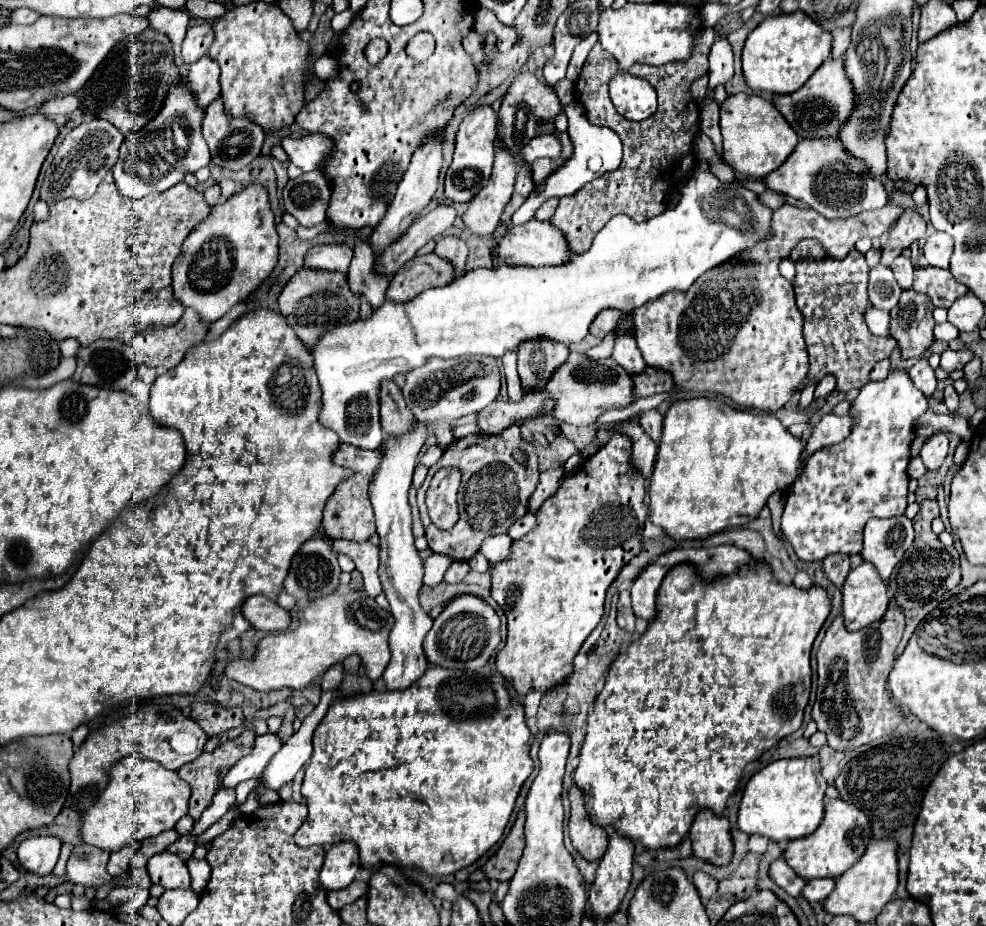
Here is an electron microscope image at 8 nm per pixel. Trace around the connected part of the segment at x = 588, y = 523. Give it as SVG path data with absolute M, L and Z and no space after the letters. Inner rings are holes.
M612 436L604 448L588 456L578 470L564 478L558 492L544 500L536 516L536 528L512 542L510 556L498 564L490 564L490 596L508 618L508 640L496 656L496 668L510 680L516 698L526 696L530 688L548 692L572 674L574 656L604 614L608 586L622 566L642 552L640 532L648 516L646 478L632 466L630 440L626 436Z

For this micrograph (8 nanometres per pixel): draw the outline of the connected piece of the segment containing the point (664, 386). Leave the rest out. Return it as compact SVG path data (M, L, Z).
M646 366L640 374L634 374L632 382L634 382L634 396L636 398L646 398L652 394L670 392L674 388L670 372L650 368L650 366Z

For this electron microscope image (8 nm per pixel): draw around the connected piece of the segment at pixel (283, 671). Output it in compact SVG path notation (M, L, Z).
M340 588L330 596L312 600L304 610L300 610L296 630L284 630L262 638L250 660L232 660L226 664L224 672L230 680L252 686L260 692L270 692L278 688L302 690L310 686L316 676L324 674L332 664L342 662L348 654L358 654L366 664L368 678L378 680L390 660L390 628L392 616L382 610L374 602L374 598L356 590L342 592Z

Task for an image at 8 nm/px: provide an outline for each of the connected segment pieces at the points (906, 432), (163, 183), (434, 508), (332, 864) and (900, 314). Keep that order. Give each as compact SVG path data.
M892 370L886 380L880 380L880 382L868 382L866 386L860 388L860 394L854 398L852 402L852 410L854 412L854 432L852 436L848 436L846 440L842 440L842 444L836 444L836 446L830 446L830 448L822 448L818 452L814 452L810 458L808 458L808 464L806 464L806 472L788 488L788 502L786 502L786 508L784 508L784 514L782 514L782 532L784 536L790 540L796 556L804 562L814 562L814 560L824 560L828 554L834 554L834 552L842 552L842 554L858 554L862 550L862 530L864 530L864 524L870 520L870 518L892 518L892 516L902 516L908 502L906 502L906 496L908 496L908 474L906 474L906 466L910 462L910 442L914 438L914 420L928 410L928 400L926 396L914 386L914 382L910 380L908 372L906 370Z
M180 76L178 84L166 94L160 112L146 124L146 128L132 132L120 146L120 158L114 164L114 180L126 198L142 198L154 192L164 192L182 182L186 172L210 164L210 150L202 136L202 120L206 112L196 104L188 82Z
M442 468L434 474L428 492L426 506L432 522L438 528L452 528L458 522L458 488L462 472L460 468Z
M338 842L328 848L324 866L320 870L320 882L326 890L346 888L360 870L358 846L354 842Z
M904 290L898 306L890 312L890 336L898 342L904 358L920 358L922 352L934 342L934 306L928 296Z

